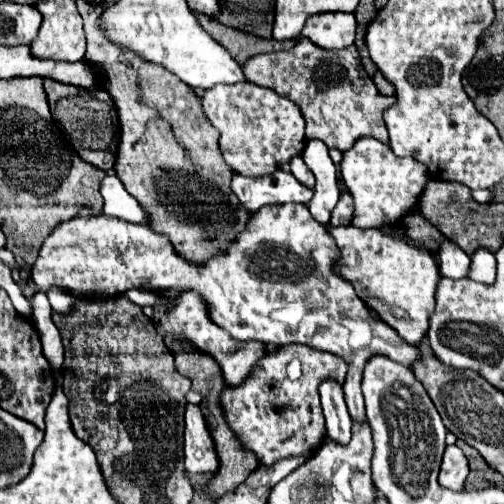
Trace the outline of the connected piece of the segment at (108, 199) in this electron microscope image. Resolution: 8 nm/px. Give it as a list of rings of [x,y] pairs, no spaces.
[[[114,174],[106,176],[100,184],[100,192],[104,198],[102,214],[116,216],[116,218],[122,218],[132,224],[146,224],[148,222],[148,214],[142,210],[142,206],[136,202],[136,198],[132,198],[124,190],[118,176],[114,176]]]

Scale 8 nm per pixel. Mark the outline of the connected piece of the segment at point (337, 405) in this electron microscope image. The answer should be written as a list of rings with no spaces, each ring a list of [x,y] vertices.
[[[326,378],[320,384],[320,400],[322,400],[324,416],[326,416],[328,438],[338,440],[340,444],[348,444],[352,422],[350,422],[350,414],[348,414],[348,408],[346,408],[342,384]]]

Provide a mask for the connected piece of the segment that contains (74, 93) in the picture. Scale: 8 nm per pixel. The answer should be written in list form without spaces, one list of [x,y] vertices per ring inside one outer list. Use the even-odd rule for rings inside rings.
[[[44,80],[44,90],[52,118],[58,120],[60,128],[70,136],[72,148],[82,150],[82,160],[100,170],[112,170],[118,150],[118,116],[114,112],[114,102],[110,96],[102,90],[90,92],[90,88],[76,88],[56,80]]]

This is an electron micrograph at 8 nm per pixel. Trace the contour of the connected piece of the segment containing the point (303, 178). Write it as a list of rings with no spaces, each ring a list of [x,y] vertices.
[[[294,156],[294,158],[290,160],[290,172],[292,172],[304,186],[314,188],[314,176],[312,176],[312,172],[306,168],[306,164],[302,162],[302,156]]]

